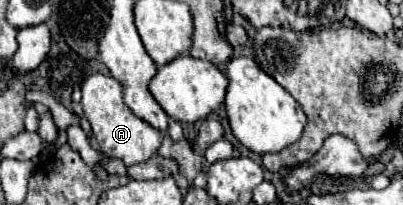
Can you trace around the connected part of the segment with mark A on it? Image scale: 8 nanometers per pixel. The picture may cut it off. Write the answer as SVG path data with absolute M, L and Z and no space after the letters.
M92 73L82 85L82 107L84 107L86 119L92 125L94 139L106 157L126 161L126 165L130 167L130 165L150 159L158 151L158 147L162 143L162 133L158 129L154 129L152 125L148 125L146 121L138 119L124 105L122 85L118 85L118 81L114 77L102 75L102 73Z

